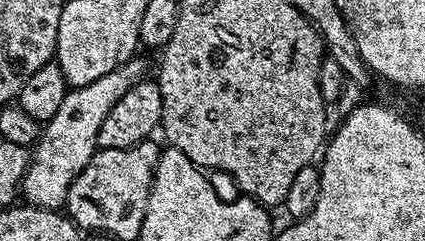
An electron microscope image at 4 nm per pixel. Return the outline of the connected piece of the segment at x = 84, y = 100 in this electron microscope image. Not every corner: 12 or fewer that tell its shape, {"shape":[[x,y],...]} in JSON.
{"shape":[[142,57],[68,89],[33,147],[21,194],[66,207],[113,104],[144,81]]}

